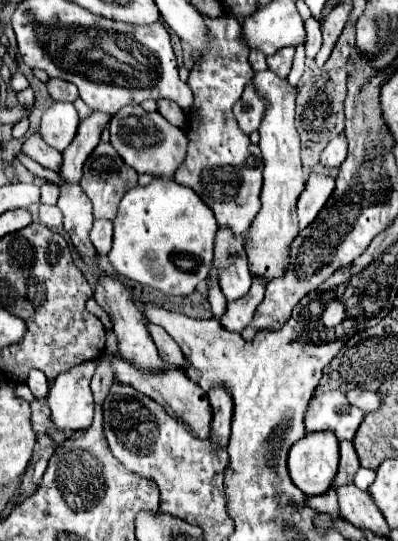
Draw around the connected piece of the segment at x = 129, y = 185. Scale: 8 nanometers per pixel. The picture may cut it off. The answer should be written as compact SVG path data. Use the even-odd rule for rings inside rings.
M100 141L96 145L96 149L88 155L88 159L84 163L84 173L80 179L80 187L84 189L84 193L88 195L88 199L94 205L94 219L114 219L122 195L126 191L134 189L136 185L138 185L138 173L122 161L118 151L110 143Z

